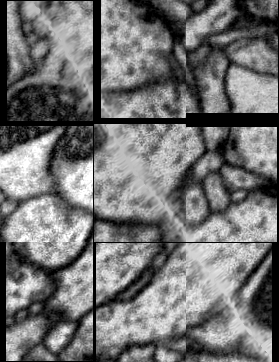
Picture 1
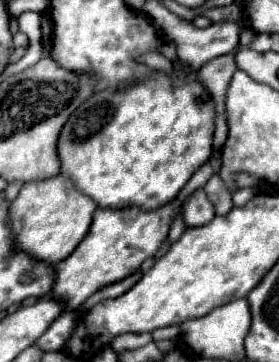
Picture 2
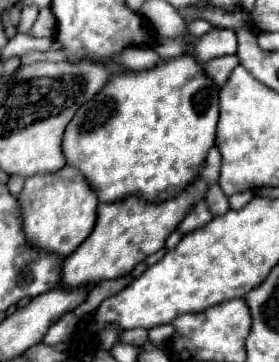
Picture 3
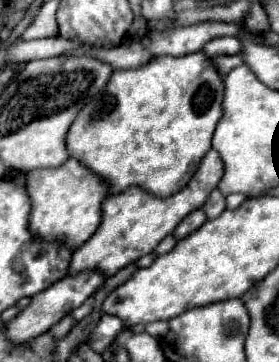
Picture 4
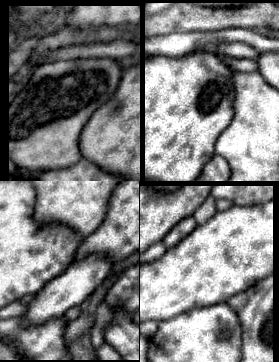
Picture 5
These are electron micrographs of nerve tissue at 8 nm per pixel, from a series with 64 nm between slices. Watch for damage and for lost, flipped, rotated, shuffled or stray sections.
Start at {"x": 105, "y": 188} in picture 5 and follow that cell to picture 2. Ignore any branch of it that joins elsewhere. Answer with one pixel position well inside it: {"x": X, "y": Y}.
{"x": 51, "y": 218}

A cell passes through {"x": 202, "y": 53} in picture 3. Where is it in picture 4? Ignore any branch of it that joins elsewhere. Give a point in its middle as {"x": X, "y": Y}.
{"x": 219, "y": 46}

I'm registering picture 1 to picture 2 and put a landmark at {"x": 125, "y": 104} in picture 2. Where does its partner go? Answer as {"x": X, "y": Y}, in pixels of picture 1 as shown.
{"x": 129, "y": 97}

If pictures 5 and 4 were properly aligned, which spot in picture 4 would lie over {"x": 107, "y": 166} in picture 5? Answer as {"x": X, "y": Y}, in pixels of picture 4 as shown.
{"x": 99, "y": 161}

